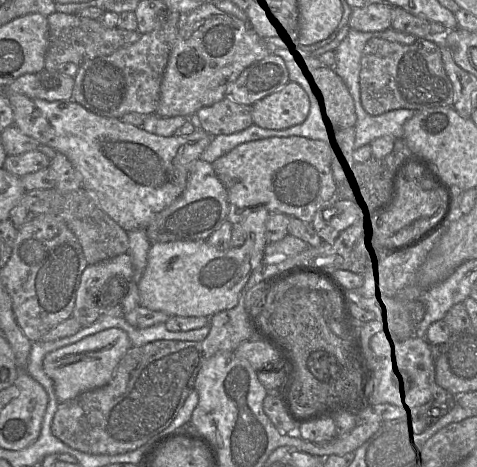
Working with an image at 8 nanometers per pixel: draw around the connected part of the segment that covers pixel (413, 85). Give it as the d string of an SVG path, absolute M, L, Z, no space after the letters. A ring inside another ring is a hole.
M378 37L370 39L363 51L360 73L361 104L372 116L398 109L423 110L433 107L453 107L453 85L445 71L439 42L417 39L413 44L403 45Z

